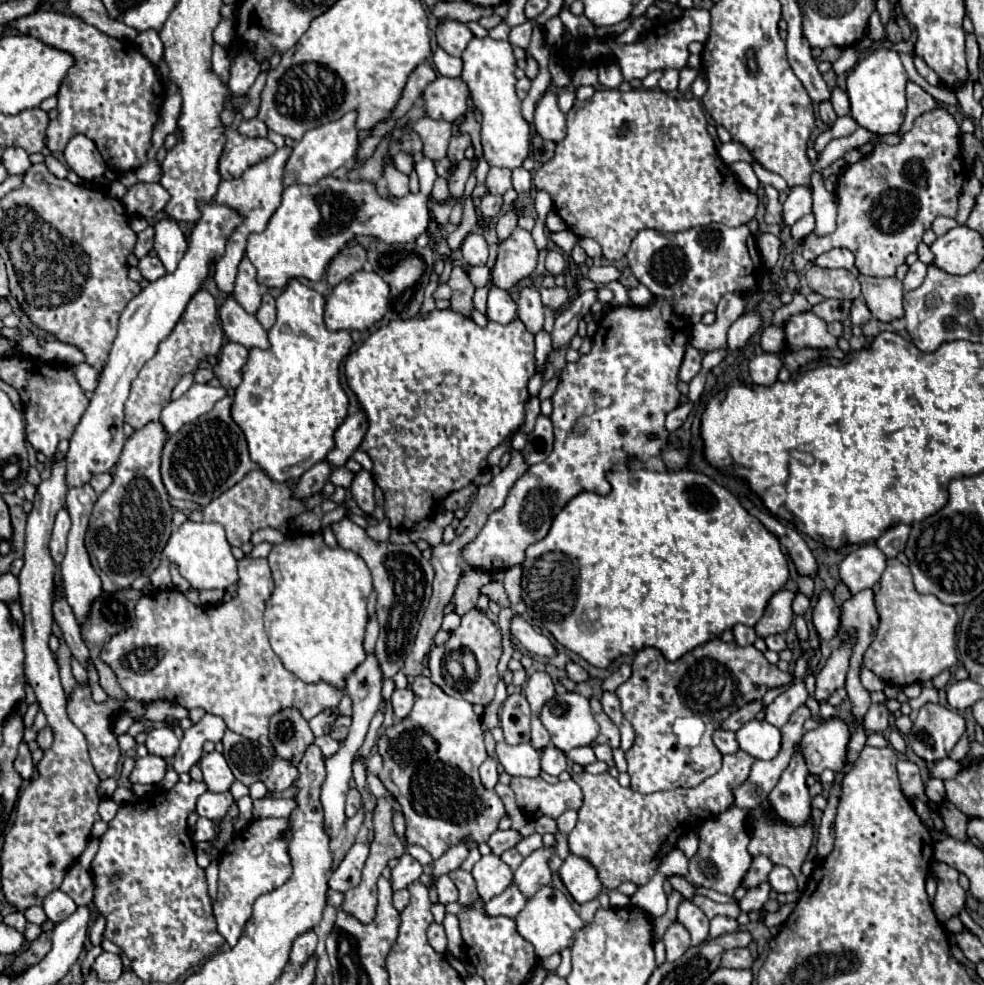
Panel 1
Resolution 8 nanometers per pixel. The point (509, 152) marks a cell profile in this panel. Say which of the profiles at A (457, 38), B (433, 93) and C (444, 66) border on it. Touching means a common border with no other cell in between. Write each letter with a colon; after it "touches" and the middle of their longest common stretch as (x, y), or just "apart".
A: touches (467, 46)
B: touches (465, 84)
C: touches (462, 66)

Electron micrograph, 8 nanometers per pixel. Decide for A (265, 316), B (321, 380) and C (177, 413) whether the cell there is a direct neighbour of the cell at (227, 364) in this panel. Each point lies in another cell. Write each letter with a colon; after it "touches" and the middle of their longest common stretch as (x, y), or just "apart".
A: apart
B: touches (241, 369)
C: touches (222, 386)

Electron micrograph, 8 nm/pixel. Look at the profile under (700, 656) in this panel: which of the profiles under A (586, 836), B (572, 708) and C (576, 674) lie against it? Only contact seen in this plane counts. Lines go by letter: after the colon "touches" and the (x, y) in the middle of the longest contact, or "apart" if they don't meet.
A: touches (680, 786)
B: apart
C: apart

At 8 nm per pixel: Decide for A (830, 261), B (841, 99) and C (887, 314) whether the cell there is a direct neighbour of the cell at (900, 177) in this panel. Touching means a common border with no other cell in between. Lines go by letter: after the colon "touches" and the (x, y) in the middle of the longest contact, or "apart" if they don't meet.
A: touches (838, 247)
B: apart
C: touches (876, 275)

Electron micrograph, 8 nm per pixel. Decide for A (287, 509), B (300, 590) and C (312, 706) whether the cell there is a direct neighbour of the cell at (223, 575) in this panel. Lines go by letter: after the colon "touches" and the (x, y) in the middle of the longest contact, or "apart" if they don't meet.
A: touches (223, 529)
B: apart
C: touches (237, 570)

